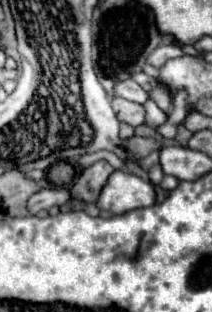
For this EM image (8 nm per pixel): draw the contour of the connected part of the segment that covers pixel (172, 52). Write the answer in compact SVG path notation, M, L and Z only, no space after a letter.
M162 44L158 46L158 50L154 50L154 54L150 54L150 64L156 68L162 68L170 58L180 58L180 56L184 56L184 52L178 46Z

